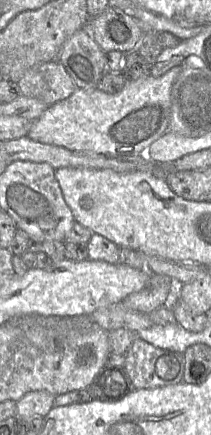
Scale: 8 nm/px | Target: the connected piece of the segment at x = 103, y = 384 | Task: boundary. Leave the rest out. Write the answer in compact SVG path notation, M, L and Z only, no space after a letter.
M105 366L86 388L96 400L116 400L131 390L123 368Z

